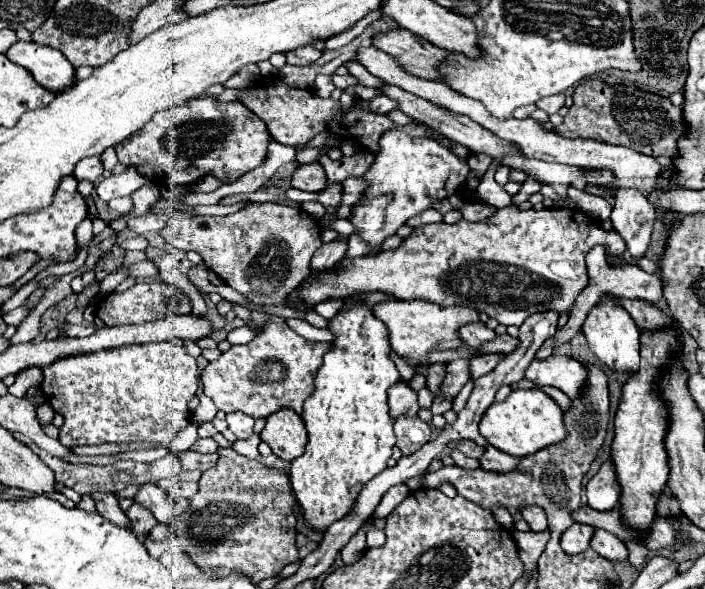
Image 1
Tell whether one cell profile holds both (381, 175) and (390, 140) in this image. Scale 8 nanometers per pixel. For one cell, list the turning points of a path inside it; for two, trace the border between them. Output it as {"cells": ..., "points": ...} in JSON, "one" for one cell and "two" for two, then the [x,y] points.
{"cells":"one","points":[[389,160]]}

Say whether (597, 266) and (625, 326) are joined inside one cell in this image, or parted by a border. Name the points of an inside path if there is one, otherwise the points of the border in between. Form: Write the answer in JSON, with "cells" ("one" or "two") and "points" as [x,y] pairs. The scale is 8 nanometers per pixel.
{"cells":"two","points":[[581,330],[582,324],[588,317],[588,312],[596,306],[602,296],[611,295],[614,298]]}

